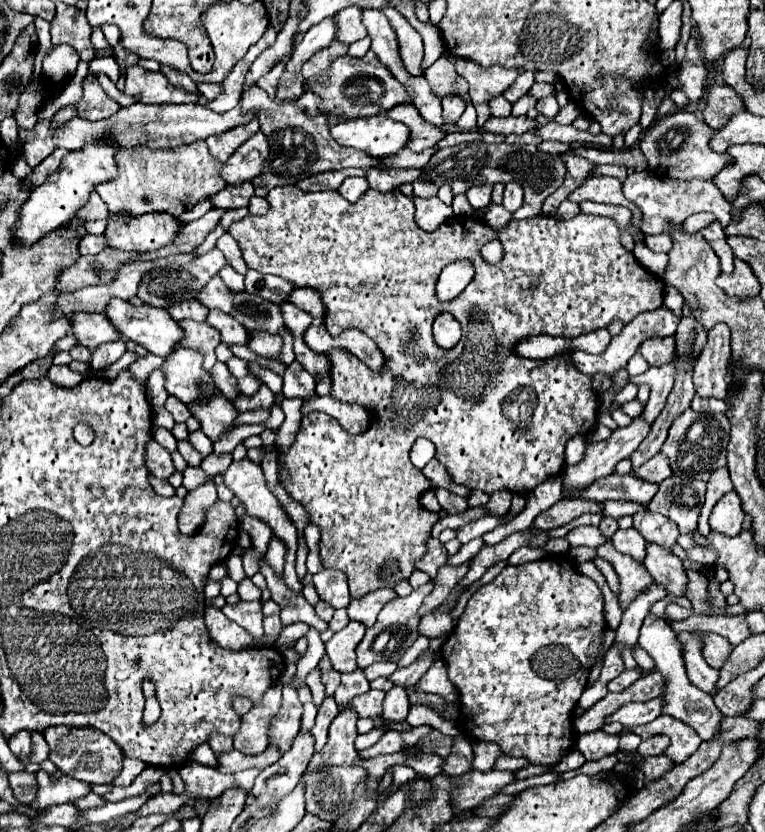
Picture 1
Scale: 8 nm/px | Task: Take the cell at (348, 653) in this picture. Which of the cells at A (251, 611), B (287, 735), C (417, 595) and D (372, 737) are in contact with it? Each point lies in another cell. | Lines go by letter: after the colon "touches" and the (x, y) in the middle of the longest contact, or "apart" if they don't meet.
A: apart
B: apart
C: touches (356, 647)
D: apart

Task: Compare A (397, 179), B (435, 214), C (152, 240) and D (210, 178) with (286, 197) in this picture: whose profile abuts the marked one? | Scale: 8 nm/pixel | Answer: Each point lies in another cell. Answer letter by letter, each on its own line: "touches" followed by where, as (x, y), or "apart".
A: touches (381, 191)
B: touches (420, 226)
C: apart
D: apart

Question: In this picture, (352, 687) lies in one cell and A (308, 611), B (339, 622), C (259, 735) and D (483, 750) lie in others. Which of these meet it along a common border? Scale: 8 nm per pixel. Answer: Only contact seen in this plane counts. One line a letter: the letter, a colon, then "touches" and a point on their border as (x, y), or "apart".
A: apart
B: apart
C: apart
D: apart

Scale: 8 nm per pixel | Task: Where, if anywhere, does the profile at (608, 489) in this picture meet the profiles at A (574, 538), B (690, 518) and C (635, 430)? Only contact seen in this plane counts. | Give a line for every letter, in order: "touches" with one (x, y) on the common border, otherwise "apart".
A: apart
B: touches (653, 495)
C: touches (590, 483)

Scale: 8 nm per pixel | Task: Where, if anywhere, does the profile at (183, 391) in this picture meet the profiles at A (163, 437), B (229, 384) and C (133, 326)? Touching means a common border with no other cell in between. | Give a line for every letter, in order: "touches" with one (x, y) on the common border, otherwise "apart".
A: apart
B: touches (214, 382)
C: touches (172, 351)

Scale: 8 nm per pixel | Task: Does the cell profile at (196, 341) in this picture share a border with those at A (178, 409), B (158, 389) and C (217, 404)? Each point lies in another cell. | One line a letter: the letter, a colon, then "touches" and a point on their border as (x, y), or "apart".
A: apart
B: apart
C: apart

